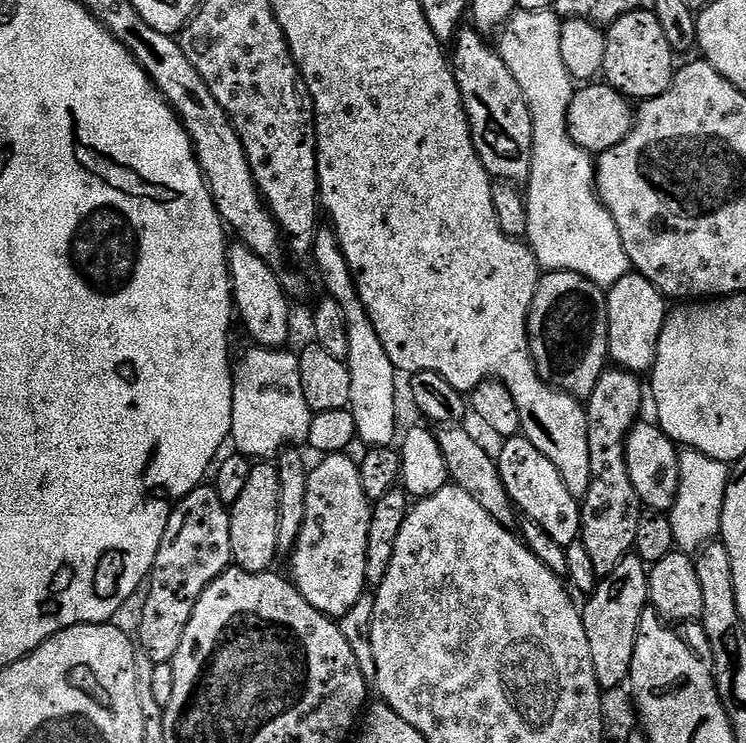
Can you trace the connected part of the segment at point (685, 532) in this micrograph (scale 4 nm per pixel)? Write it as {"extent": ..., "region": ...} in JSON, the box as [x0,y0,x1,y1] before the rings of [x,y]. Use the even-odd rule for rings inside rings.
{"extent":[668,450,730,554],"region":[[[684,450],[680,452],[678,470],[678,498],[674,502],[668,521],[670,526],[674,526],[676,548],[685,554],[695,554],[720,536],[730,468],[723,460],[715,460],[701,452]]]}

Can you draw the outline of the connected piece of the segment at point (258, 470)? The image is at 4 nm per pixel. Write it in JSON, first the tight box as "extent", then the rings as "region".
{"extent":[230,462,280,572],"region":[[[256,462],[250,470],[250,479],[242,494],[230,505],[232,521],[230,522],[230,542],[232,559],[235,567],[247,572],[266,572],[278,559],[278,498],[280,483],[275,463]]]}

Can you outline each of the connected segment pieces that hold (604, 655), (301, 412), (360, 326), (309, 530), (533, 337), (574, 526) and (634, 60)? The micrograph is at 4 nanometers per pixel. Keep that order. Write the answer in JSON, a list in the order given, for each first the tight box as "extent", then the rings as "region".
[{"extent":[582,554,650,689],"region":[[[630,554],[610,570],[608,576],[599,581],[596,593],[588,600],[588,605],[583,605],[582,615],[586,626],[586,638],[590,638],[590,654],[594,658],[594,674],[598,678],[601,689],[616,688],[620,683],[627,681],[632,674],[632,659],[634,646],[638,638],[638,626],[642,614],[649,607],[648,599],[648,574],[650,568],[641,556]]]},{"extent":[230,348,314,460],"region":[[[252,348],[233,371],[230,438],[239,455],[260,460],[277,455],[288,445],[305,443],[314,414],[303,393],[299,355],[283,349]]]},{"extent":[310,226,398,448],"region":[[[324,226],[317,231],[310,256],[311,259],[316,259],[320,280],[328,291],[325,293],[338,302],[342,306],[342,314],[346,314],[346,334],[350,337],[350,350],[346,361],[350,370],[348,408],[354,418],[359,443],[361,445],[364,443],[364,446],[368,448],[387,448],[398,436],[395,416],[394,372],[396,367],[394,362],[390,362],[390,354],[386,354],[381,340],[378,339],[378,330],[374,330],[374,322],[370,322],[370,314],[366,314],[362,306],[356,289],[356,277],[352,275],[350,266],[340,249],[336,233],[331,227]]]},{"extent":[290,454,372,618],"region":[[[328,454],[320,465],[308,474],[306,486],[306,514],[302,518],[302,530],[296,539],[296,546],[290,553],[292,573],[290,579],[297,590],[323,616],[341,618],[356,605],[358,598],[366,594],[366,538],[370,538],[372,504],[362,490],[360,465],[348,454]]]},{"extent":[528,271,610,397],"region":[[[545,271],[530,306],[528,341],[534,366],[544,381],[571,396],[588,397],[610,360],[605,289],[573,272]]]},{"extent":[498,434,581,549],"region":[[[517,434],[505,439],[498,451],[498,463],[502,482],[510,494],[512,503],[527,519],[538,522],[554,542],[566,549],[580,539],[580,505],[581,501],[570,490],[566,490],[566,482],[562,482],[562,474],[558,474],[558,466],[523,436]]]},{"extent":[603,10,678,102],"region":[[[637,10],[622,14],[614,23],[607,25],[604,41],[603,79],[611,88],[616,88],[632,102],[658,98],[672,85],[678,67],[677,57],[666,40],[665,31],[652,10]]]}]

